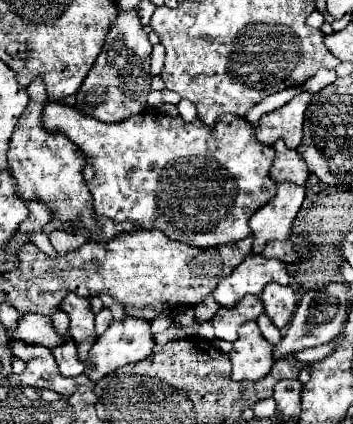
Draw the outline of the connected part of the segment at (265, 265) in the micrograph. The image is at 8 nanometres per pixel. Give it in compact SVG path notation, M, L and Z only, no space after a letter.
M250 255L228 277L220 279L212 295L222 307L230 309L248 293L260 295L262 289L272 281L288 285L286 265L274 257L268 259L264 255Z

